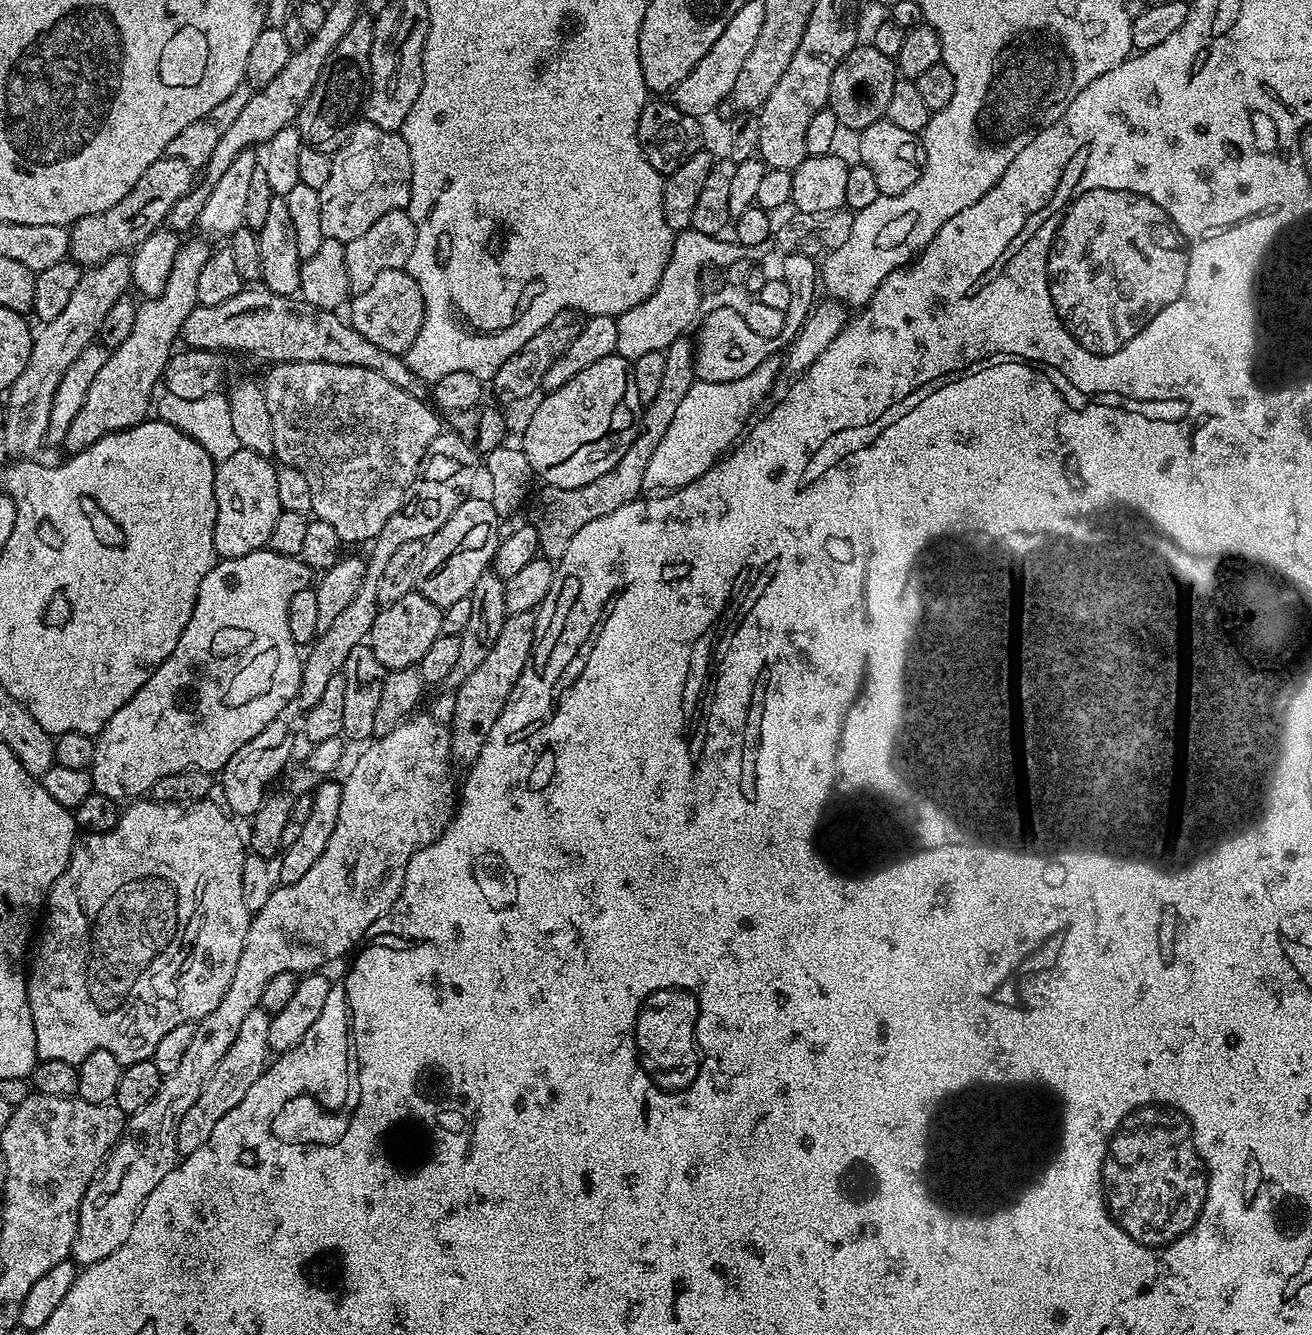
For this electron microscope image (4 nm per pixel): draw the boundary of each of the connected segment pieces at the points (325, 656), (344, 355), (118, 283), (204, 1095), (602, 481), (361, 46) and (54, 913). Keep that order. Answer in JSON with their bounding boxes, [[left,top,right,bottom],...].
[[298,430,480,710],[180,286,430,400],[4,254,132,458],[176,1007,272,1157],[530,338,697,561],[298,14,374,154],[26,798,250,1066]]

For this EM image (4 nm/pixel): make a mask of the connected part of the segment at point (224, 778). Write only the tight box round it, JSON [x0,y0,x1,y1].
[219,718,296,818]

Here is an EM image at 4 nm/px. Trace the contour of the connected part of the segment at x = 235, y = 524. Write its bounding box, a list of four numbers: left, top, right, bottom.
[214,447,282,560]

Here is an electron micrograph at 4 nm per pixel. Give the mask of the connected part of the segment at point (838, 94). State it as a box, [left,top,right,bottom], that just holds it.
[828,42,898,130]

